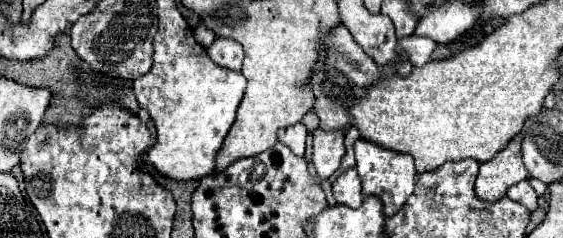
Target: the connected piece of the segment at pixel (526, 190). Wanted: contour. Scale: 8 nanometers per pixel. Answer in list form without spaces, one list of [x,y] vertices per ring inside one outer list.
[[[526,179],[520,181],[520,183],[516,183],[516,185],[512,185],[506,195],[508,195],[512,201],[524,205],[528,211],[538,209],[538,195],[536,195],[536,191],[530,187],[530,183],[528,183]]]

